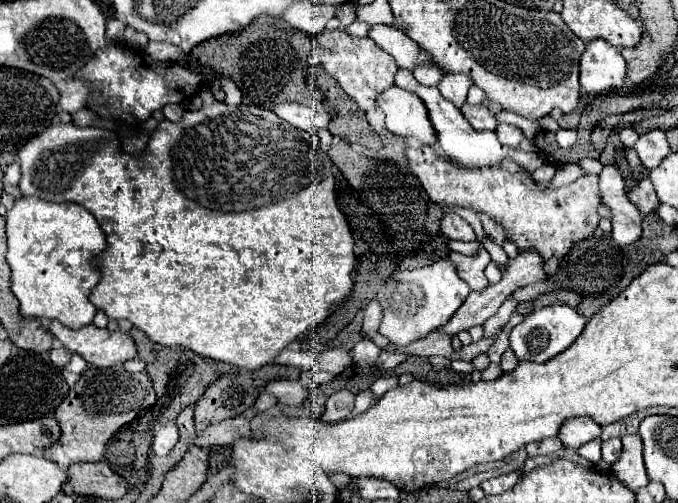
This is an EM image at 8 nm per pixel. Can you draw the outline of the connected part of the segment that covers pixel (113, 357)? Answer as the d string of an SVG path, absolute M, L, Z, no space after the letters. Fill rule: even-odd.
M57 320L49 324L49 330L67 350L81 354L97 368L111 368L117 362L127 362L137 356L131 336L119 330L109 332L107 328L97 328L95 324L71 330Z

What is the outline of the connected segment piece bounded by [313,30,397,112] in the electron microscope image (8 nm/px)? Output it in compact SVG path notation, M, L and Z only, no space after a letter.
M325 30L315 40L313 52L319 56L323 68L339 82L343 92L353 98L363 112L369 112L377 104L377 96L393 84L393 78L397 74L395 60L391 60L391 56L387 56L387 52L383 52L373 40L353 38L343 30Z

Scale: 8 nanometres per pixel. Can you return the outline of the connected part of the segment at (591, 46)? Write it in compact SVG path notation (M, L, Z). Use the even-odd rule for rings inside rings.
M597 38L587 44L579 62L579 70L581 90L589 94L599 94L621 88L627 66L615 46Z

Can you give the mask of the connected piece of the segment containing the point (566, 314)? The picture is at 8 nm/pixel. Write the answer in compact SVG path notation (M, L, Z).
M557 302L553 306L545 306L541 310L531 312L521 324L517 324L511 330L511 338L509 338L511 348L519 360L547 362L549 358L553 358L559 352L563 352L565 348L569 348L577 340L577 336L583 332L585 324L587 324L587 318L581 316L575 308Z

